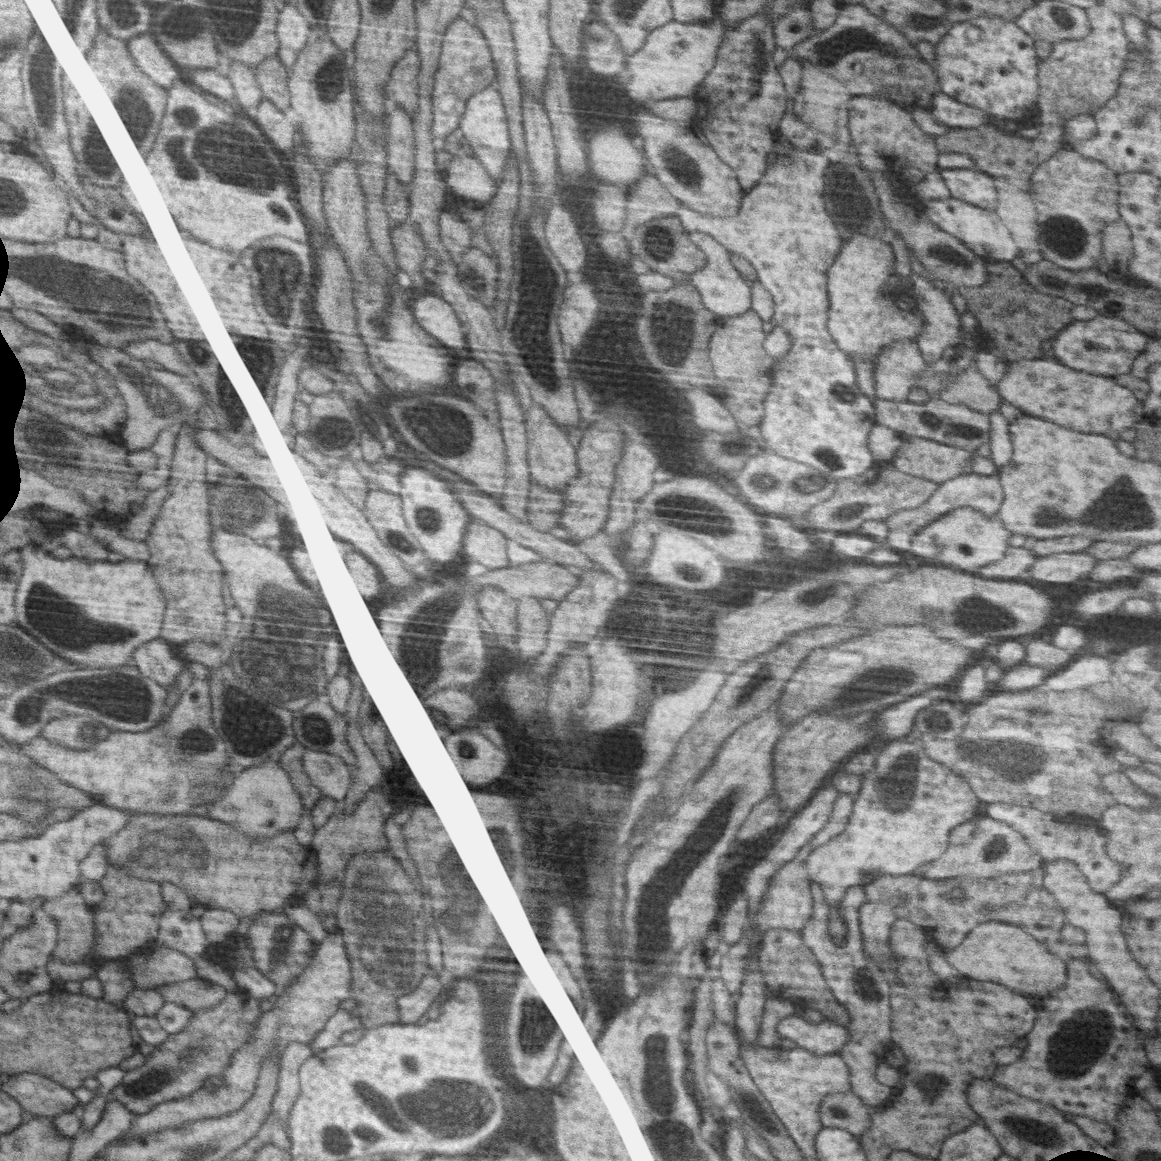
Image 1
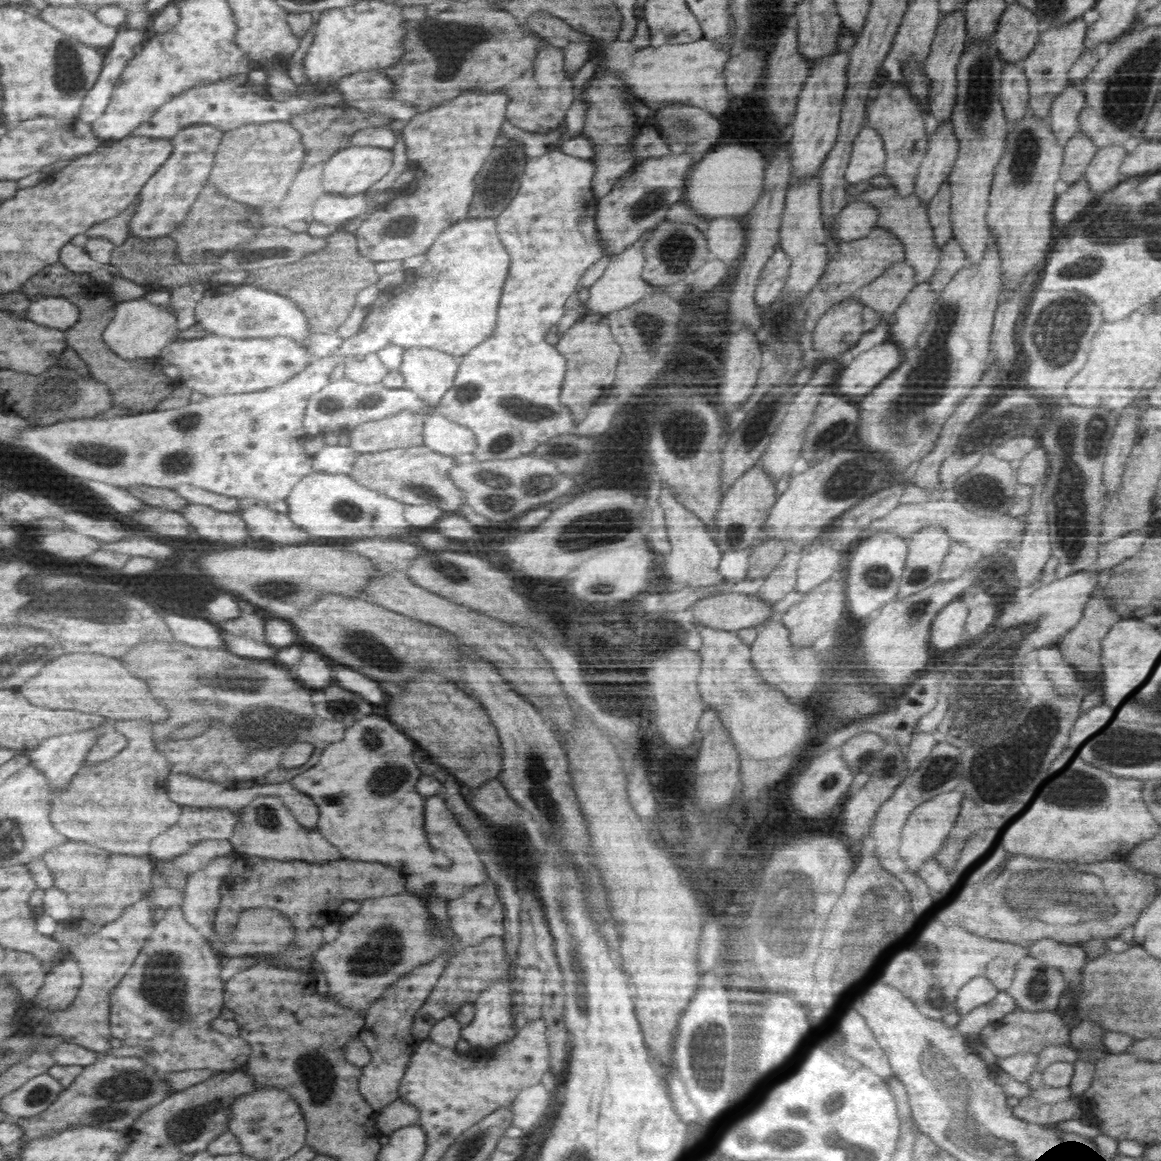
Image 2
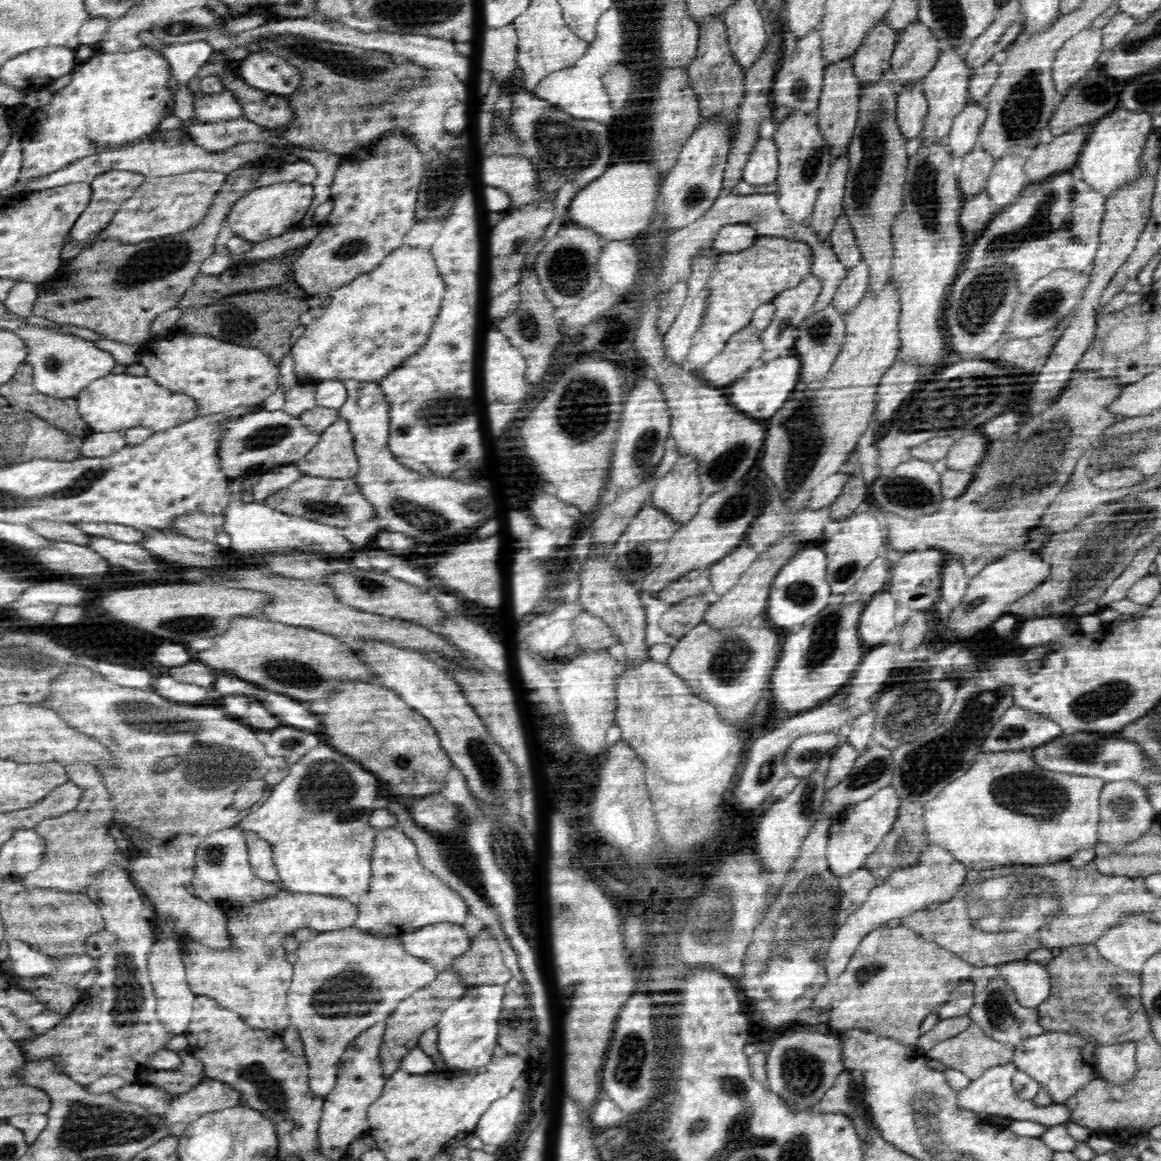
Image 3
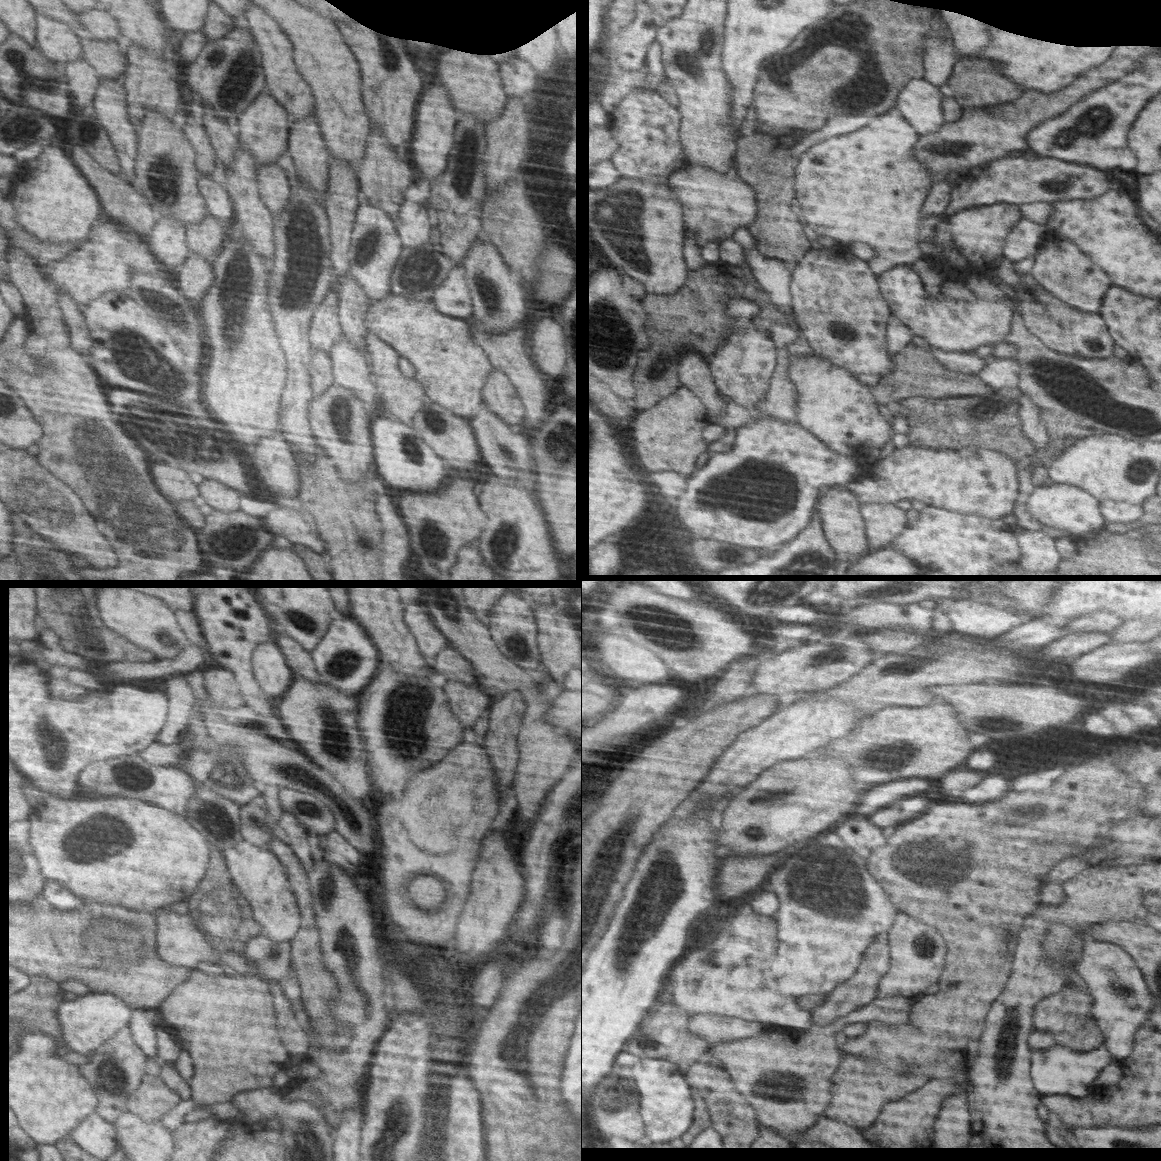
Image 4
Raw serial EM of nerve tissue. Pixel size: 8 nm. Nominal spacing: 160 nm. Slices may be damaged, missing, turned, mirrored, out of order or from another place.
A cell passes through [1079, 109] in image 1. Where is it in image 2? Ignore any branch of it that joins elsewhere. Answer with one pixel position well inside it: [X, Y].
[262, 31]

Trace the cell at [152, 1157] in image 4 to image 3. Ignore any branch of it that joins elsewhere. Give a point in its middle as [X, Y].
[992, 1095]

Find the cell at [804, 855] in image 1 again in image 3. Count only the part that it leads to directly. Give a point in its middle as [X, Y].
[439, 944]

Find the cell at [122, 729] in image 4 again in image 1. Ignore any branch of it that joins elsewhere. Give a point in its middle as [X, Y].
[95, 613]

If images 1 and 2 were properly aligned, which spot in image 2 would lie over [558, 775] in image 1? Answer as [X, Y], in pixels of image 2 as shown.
[725, 808]

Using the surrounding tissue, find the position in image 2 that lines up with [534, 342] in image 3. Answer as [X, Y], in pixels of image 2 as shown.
[637, 318]

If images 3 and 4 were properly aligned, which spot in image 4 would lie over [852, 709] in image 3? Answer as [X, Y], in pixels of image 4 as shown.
[290, 766]

